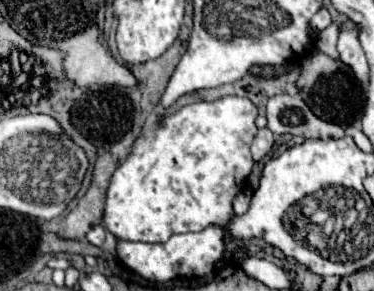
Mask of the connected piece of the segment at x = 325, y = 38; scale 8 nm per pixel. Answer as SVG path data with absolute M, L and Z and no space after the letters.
M331 24L329 28L325 28L323 32L317 34L317 48L321 52L325 52L327 56L335 58L335 60L339 58L339 52L337 52L337 36L339 36L339 32L337 32L335 24Z

